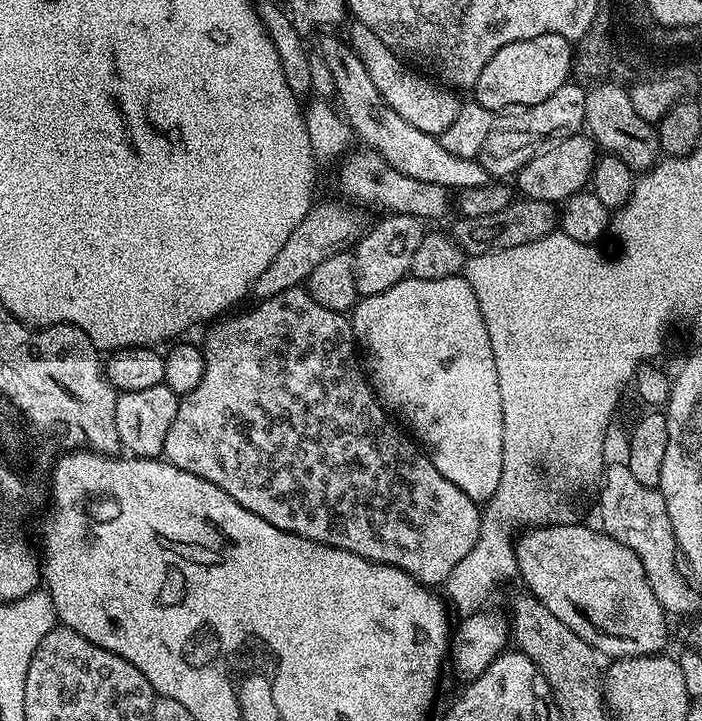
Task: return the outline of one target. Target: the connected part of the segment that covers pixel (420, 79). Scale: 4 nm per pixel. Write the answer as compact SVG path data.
M353 23L351 27L347 39L358 58L362 58L374 86L378 86L378 94L382 94L382 98L386 98L386 102L394 106L395 112L402 114L402 118L406 118L410 126L439 138L446 126L450 126L450 122L454 122L454 117L458 115L461 97L456 97L459 95L453 89L429 78L423 71L395 56L390 46L386 46L386 42L382 42L382 38L378 38L378 34L370 30L370 26Z

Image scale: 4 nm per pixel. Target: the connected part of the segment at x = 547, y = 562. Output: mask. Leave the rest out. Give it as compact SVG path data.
M573 522L529 528L517 535L514 543L516 570L528 587L525 589L601 657L665 651L669 617L650 588L638 554L622 546L622 542L599 527L587 528Z

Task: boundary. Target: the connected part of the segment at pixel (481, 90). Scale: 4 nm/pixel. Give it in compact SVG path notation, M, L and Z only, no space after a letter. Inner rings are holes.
M542 34L522 42L510 42L502 46L502 50L498 50L498 54L486 62L482 74L478 74L474 89L475 103L486 106L494 114L505 110L527 110L550 98L558 86L569 83L573 55L573 41L562 38L562 34Z

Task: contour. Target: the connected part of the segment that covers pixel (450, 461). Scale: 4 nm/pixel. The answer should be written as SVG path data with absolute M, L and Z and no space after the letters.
M409 275L390 286L390 290L382 290L382 294L357 299L350 319L352 333L362 345L362 352L366 357L366 368L370 373L370 383L376 393L376 399L393 417L399 418L402 424L404 419L403 427L415 437L419 447L432 459L438 474L450 478L450 482L454 482L454 486L458 486L458 490L462 490L462 494L466 494L470 499L487 502L498 490L498 478L502 478L502 394L498 394L498 370L494 366L494 350L490 350L490 334L486 334L486 322L482 318L478 298L474 298L470 282L465 280L463 275L433 280Z

